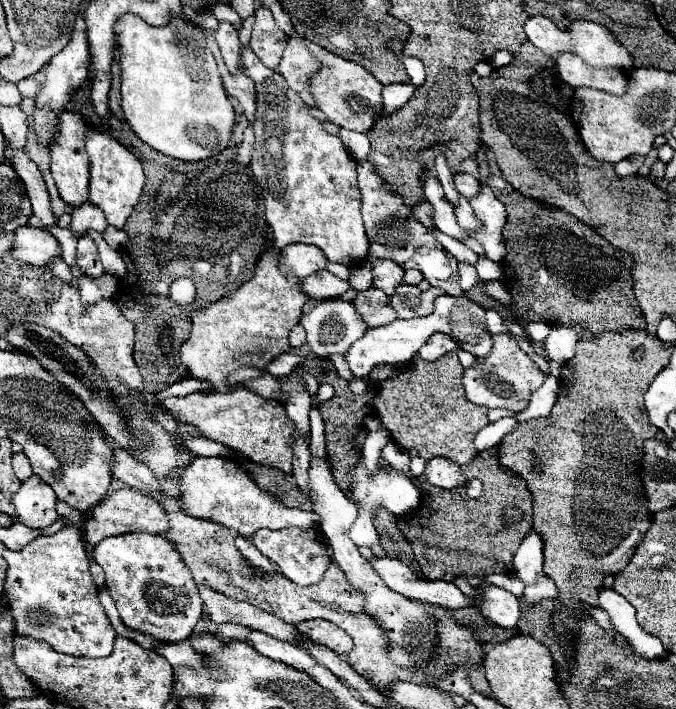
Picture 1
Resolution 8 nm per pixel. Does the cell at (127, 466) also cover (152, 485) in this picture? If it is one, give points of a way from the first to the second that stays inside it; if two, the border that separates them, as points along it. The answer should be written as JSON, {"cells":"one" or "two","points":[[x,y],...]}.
{"cells":"one","points":[[140,473]]}

